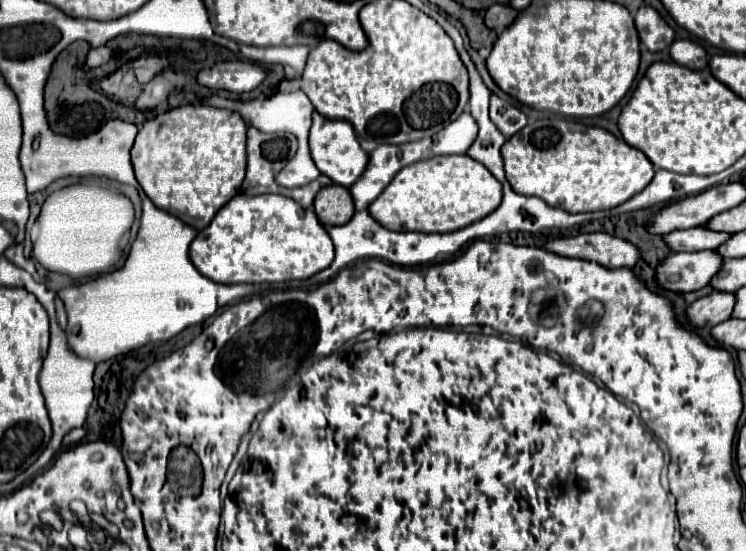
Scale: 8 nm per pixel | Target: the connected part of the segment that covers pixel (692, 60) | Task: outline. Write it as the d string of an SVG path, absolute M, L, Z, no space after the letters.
M676 39L670 47L670 55L676 63L680 63L682 67L688 67L688 69L706 69L708 67L706 51L690 39Z

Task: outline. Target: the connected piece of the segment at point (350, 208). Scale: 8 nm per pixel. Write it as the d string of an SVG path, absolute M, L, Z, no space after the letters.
M332 183L318 191L314 199L314 211L324 227L344 225L354 215L354 201L346 187Z

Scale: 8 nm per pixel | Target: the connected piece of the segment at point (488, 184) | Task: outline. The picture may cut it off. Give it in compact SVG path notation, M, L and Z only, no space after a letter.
M444 155L404 167L368 211L380 225L396 225L392 231L450 233L490 215L500 201L502 185L482 163L468 155Z

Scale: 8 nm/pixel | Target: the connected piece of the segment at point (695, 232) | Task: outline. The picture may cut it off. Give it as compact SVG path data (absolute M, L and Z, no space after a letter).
M692 227L692 229L684 229L684 231L674 231L664 235L664 243L670 247L672 253L678 251L712 251L716 247L720 247L730 235L726 233L716 233L710 231L706 227Z

